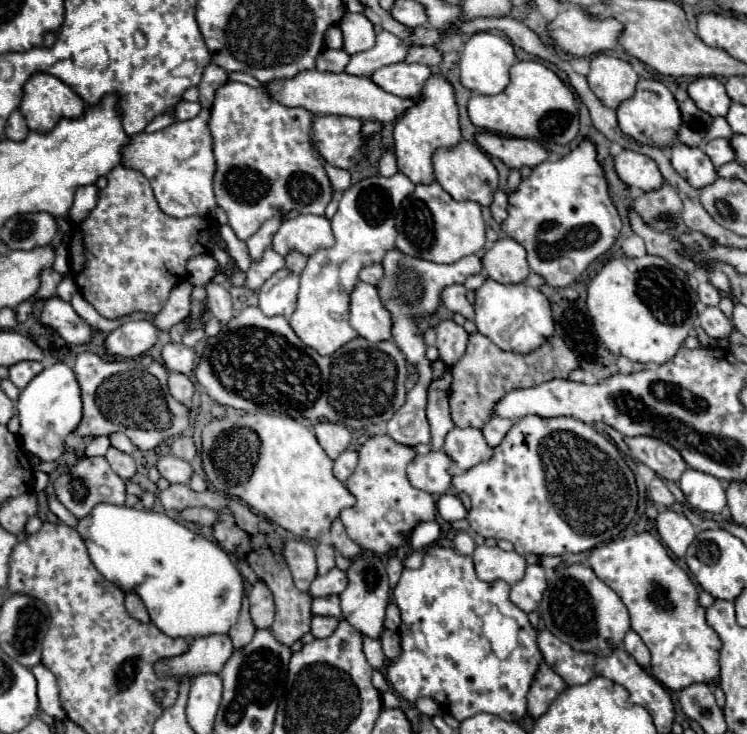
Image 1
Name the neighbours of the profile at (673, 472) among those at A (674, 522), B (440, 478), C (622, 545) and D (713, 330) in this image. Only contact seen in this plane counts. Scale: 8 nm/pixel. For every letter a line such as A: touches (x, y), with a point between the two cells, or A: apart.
A: apart
B: apart
C: apart
D: apart

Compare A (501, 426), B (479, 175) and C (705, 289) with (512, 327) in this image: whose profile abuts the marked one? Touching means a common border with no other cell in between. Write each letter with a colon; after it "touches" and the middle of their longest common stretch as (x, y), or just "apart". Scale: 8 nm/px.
A: apart
B: apart
C: apart

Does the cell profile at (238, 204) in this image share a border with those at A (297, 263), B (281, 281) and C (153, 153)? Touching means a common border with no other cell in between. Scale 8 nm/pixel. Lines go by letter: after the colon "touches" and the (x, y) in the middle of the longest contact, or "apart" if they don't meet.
A: apart
B: apart
C: touches (214, 157)

